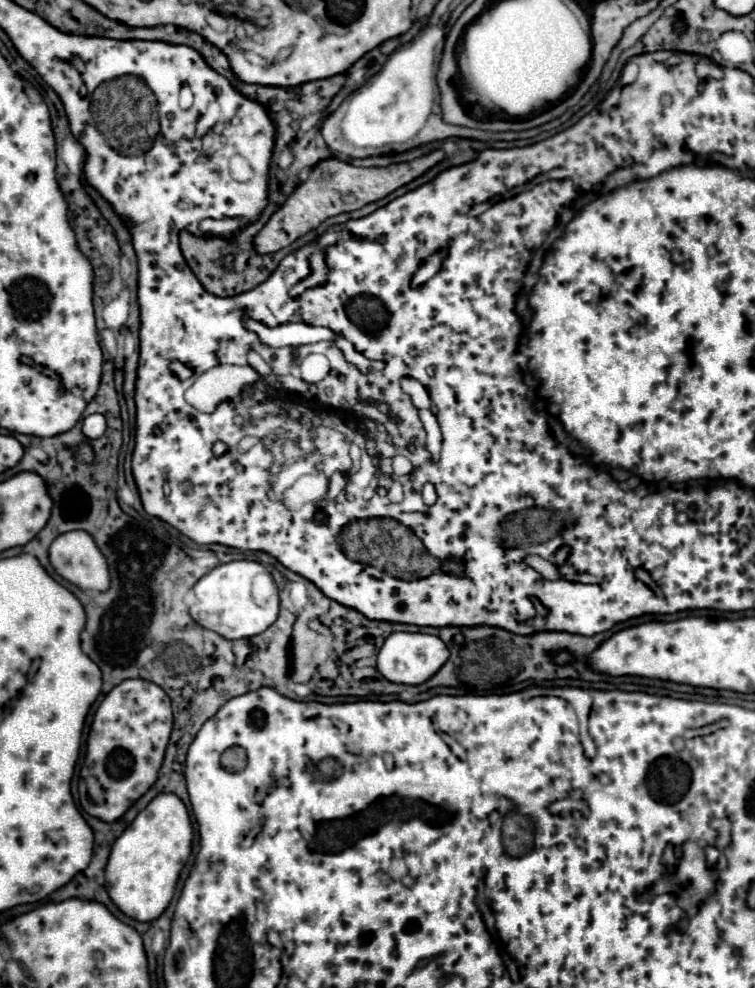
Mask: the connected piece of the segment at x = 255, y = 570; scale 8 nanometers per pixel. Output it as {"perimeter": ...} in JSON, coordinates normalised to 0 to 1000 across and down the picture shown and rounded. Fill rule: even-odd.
{"perimeter":[[[305,568],[275,578],[260,592],[254,627],[299,647],[328,647],[352,639],[368,627],[368,594],[360,582],[339,568]]]}

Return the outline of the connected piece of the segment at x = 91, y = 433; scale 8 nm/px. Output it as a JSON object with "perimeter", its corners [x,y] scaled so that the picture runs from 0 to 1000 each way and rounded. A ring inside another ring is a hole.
{"perimeter":[[[117,420],[109,426],[109,438],[114,444],[130,444],[140,436],[140,426],[135,420]]]}

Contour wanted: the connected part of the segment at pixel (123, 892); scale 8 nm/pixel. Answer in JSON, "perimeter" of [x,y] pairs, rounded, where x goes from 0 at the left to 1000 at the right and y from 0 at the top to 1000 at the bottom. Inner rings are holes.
{"perimeter":[[[212,803],[151,851],[140,876],[140,898],[151,916],[180,932],[209,930],[230,908],[244,873],[254,863],[254,833],[230,803]]]}

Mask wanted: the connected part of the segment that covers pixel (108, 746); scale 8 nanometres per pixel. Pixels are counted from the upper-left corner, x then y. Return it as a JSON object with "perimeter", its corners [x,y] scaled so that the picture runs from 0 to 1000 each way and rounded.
{"perimeter":[[[167,687],[164,691],[154,693],[127,718],[117,752],[114,752],[114,768],[106,780],[111,788],[122,784],[132,790],[140,811],[138,815],[125,815],[117,811],[111,813],[111,819],[122,827],[130,827],[140,833],[148,833],[156,827],[162,827],[164,821],[170,819],[170,813],[183,811],[204,795],[217,770],[217,760],[225,748],[225,742],[228,742],[228,716],[225,716],[225,705],[215,695],[209,695],[207,691],[196,691],[193,687]]]}

